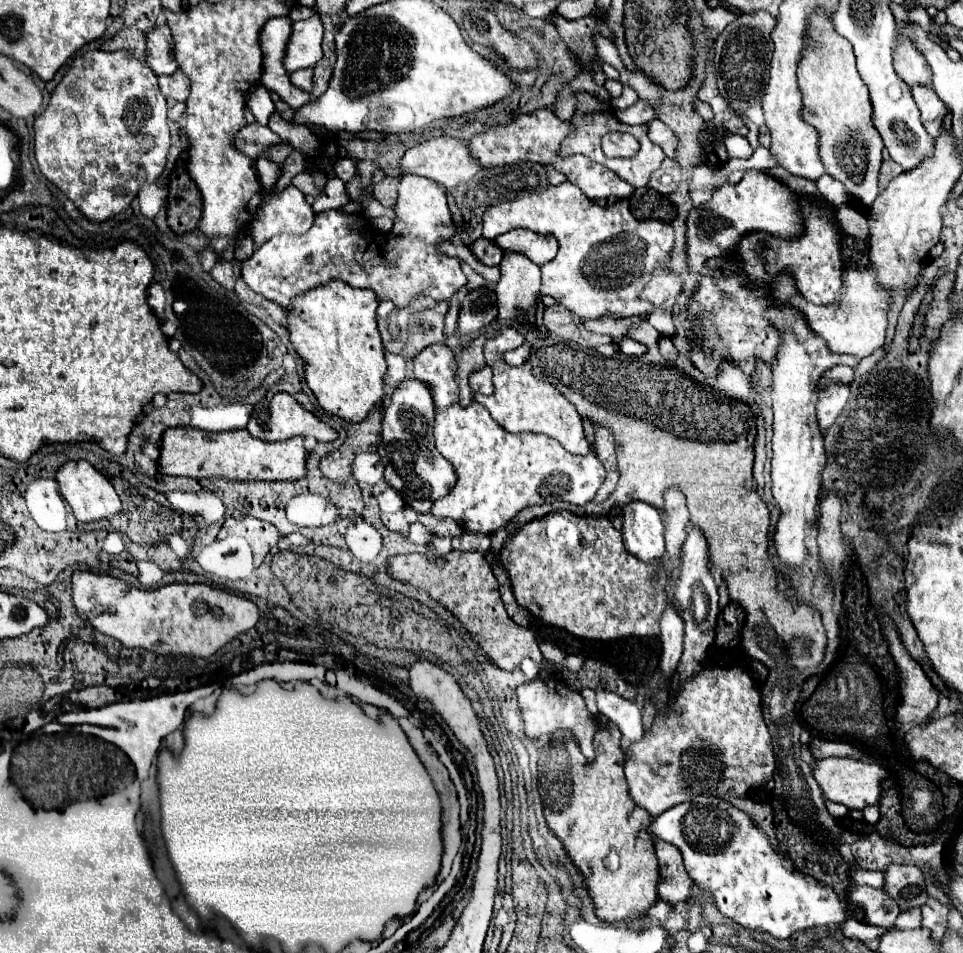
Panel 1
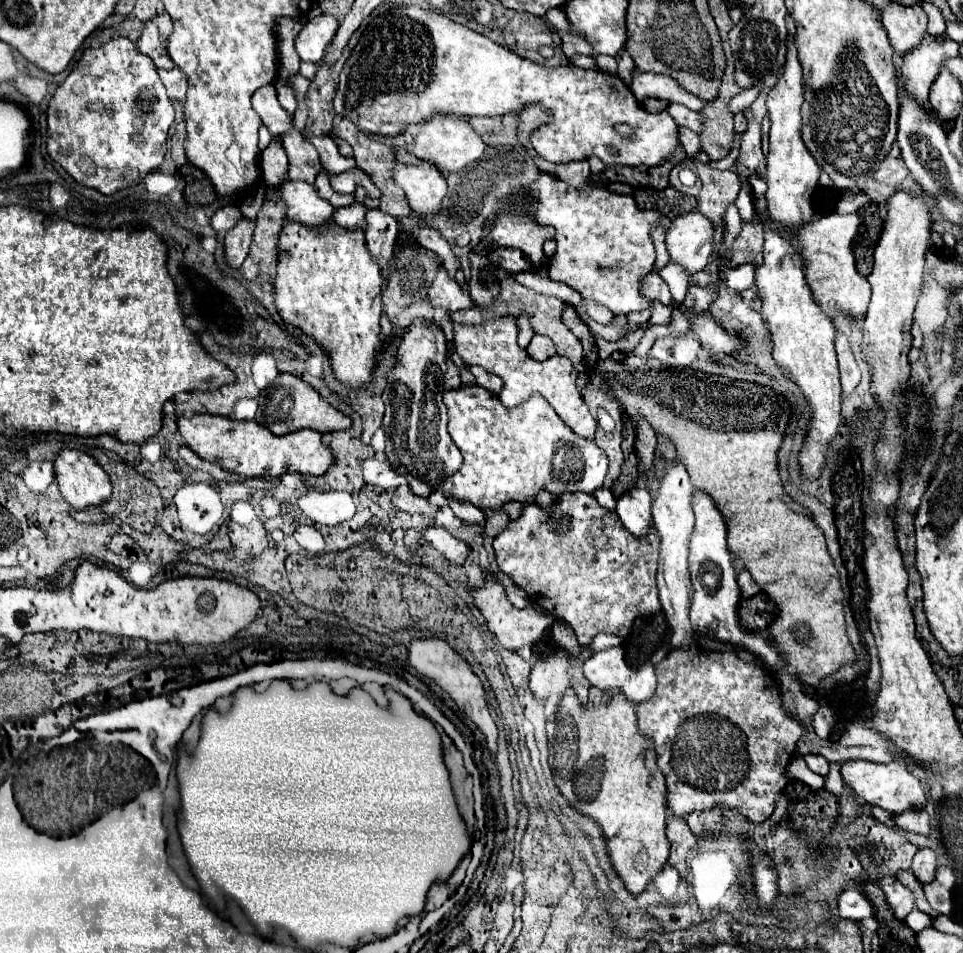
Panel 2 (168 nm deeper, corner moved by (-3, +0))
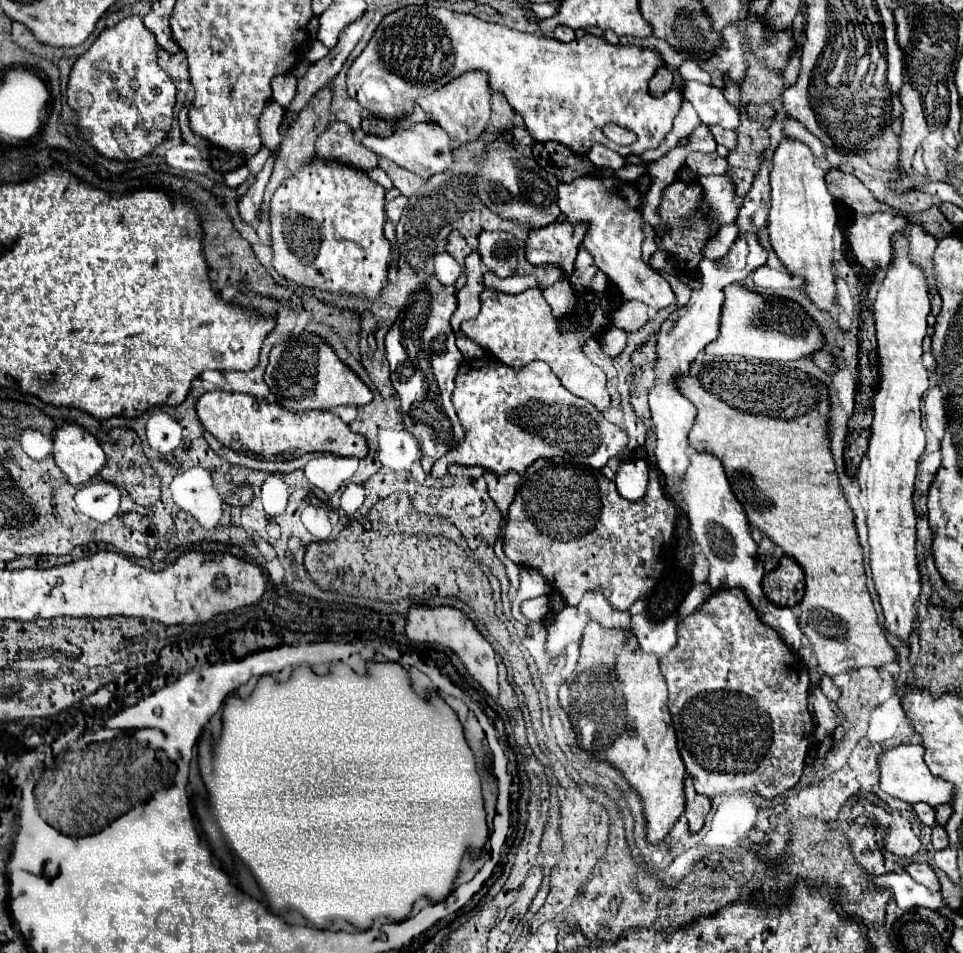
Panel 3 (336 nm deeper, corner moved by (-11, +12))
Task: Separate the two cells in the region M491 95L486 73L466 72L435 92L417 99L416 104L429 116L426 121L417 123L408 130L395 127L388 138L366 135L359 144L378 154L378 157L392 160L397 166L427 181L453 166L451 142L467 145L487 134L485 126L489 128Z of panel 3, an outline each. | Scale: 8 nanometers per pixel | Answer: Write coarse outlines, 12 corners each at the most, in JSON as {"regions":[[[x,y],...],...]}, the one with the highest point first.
{"regions":[[[466,72],[416,104],[467,145],[488,132],[487,74]],[[423,121],[359,144],[427,181],[453,166],[447,132]]]}

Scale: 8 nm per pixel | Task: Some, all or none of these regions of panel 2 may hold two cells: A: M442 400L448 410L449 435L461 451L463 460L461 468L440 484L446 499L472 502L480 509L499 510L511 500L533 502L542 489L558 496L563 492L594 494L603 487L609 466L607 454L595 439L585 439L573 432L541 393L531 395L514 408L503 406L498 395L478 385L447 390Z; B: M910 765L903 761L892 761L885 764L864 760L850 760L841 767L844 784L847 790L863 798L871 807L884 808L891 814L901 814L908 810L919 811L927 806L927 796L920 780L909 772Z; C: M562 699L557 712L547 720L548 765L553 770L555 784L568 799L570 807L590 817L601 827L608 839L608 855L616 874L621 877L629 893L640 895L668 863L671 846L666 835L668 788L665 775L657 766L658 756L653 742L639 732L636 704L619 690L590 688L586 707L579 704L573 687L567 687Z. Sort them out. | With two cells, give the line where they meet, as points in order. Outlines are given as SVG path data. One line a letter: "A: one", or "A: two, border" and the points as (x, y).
A: one
B: one
C: one

